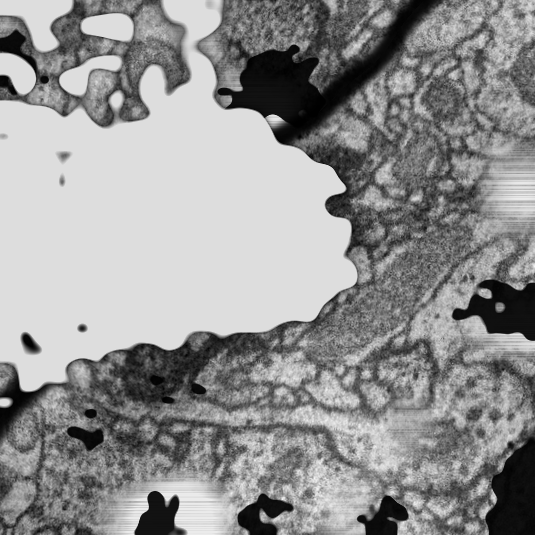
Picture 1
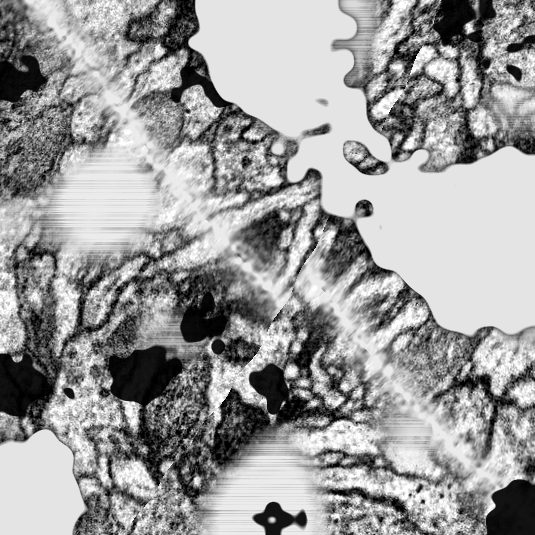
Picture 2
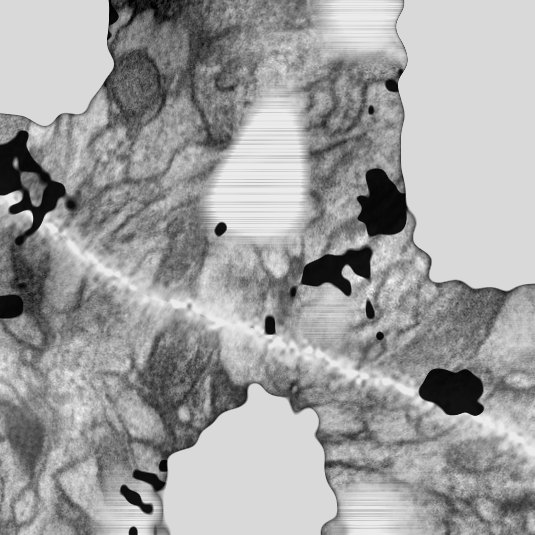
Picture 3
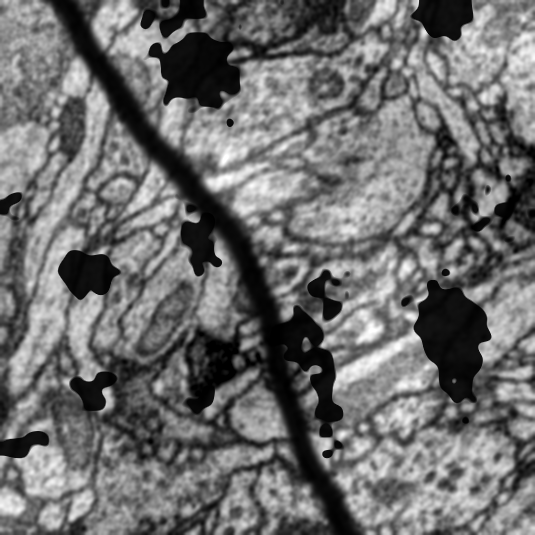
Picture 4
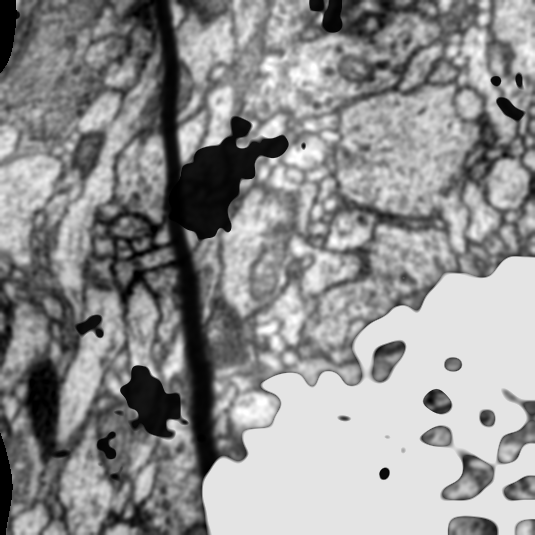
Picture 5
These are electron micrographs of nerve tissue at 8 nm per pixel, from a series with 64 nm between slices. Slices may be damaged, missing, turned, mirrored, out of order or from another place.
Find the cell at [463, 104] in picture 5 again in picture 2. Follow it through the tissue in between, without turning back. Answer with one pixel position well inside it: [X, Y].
[483, 123]

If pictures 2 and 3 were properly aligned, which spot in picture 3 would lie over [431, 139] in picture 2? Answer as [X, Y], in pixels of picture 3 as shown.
[380, 125]

